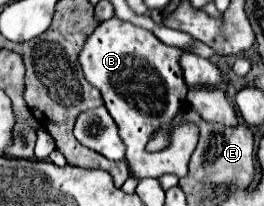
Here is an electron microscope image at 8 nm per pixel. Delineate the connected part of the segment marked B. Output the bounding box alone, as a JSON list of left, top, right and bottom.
[79,18,199,180]

